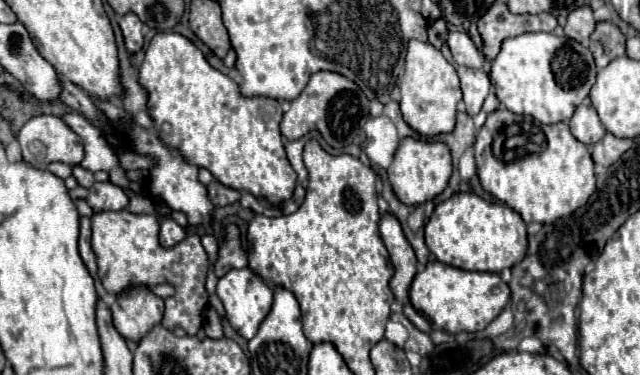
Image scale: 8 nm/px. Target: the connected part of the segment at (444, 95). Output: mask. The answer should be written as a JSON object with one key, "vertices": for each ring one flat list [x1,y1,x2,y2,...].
{"vertices":[[409,41,407,63,405,63,405,79,401,85,401,113,405,123,417,131,421,137,435,137,441,133,451,133,455,129,457,119,457,103,461,101,459,77,431,43]]}

